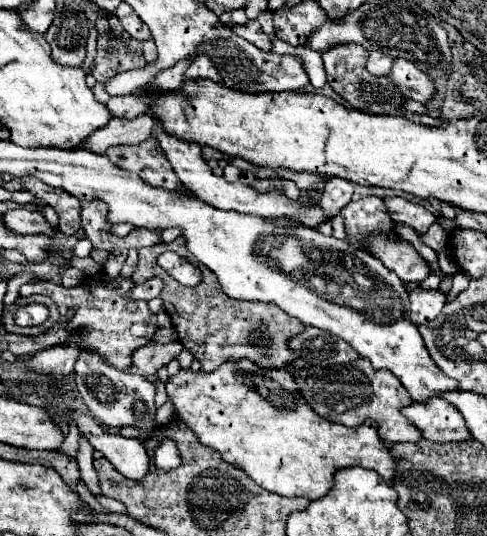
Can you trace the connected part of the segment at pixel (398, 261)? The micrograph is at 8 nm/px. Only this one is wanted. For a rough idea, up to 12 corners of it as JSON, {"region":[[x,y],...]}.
{"region":[[373,238],[369,250],[403,282],[431,270],[409,242]]}

